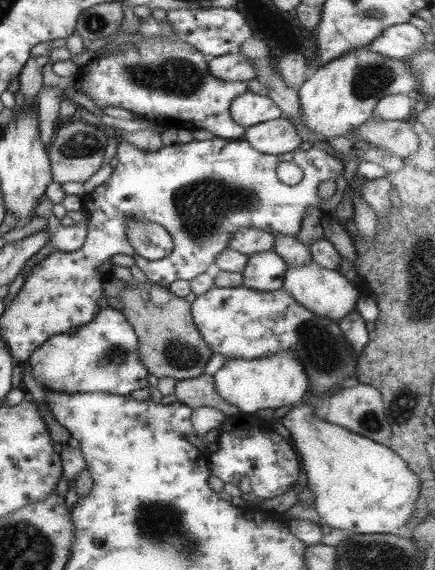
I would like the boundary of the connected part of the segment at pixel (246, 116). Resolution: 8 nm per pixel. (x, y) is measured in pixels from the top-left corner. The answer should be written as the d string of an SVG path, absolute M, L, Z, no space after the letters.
M250 90L239 94L231 102L229 111L233 121L246 130L251 126L276 120L282 116L282 110L273 102L273 99Z

